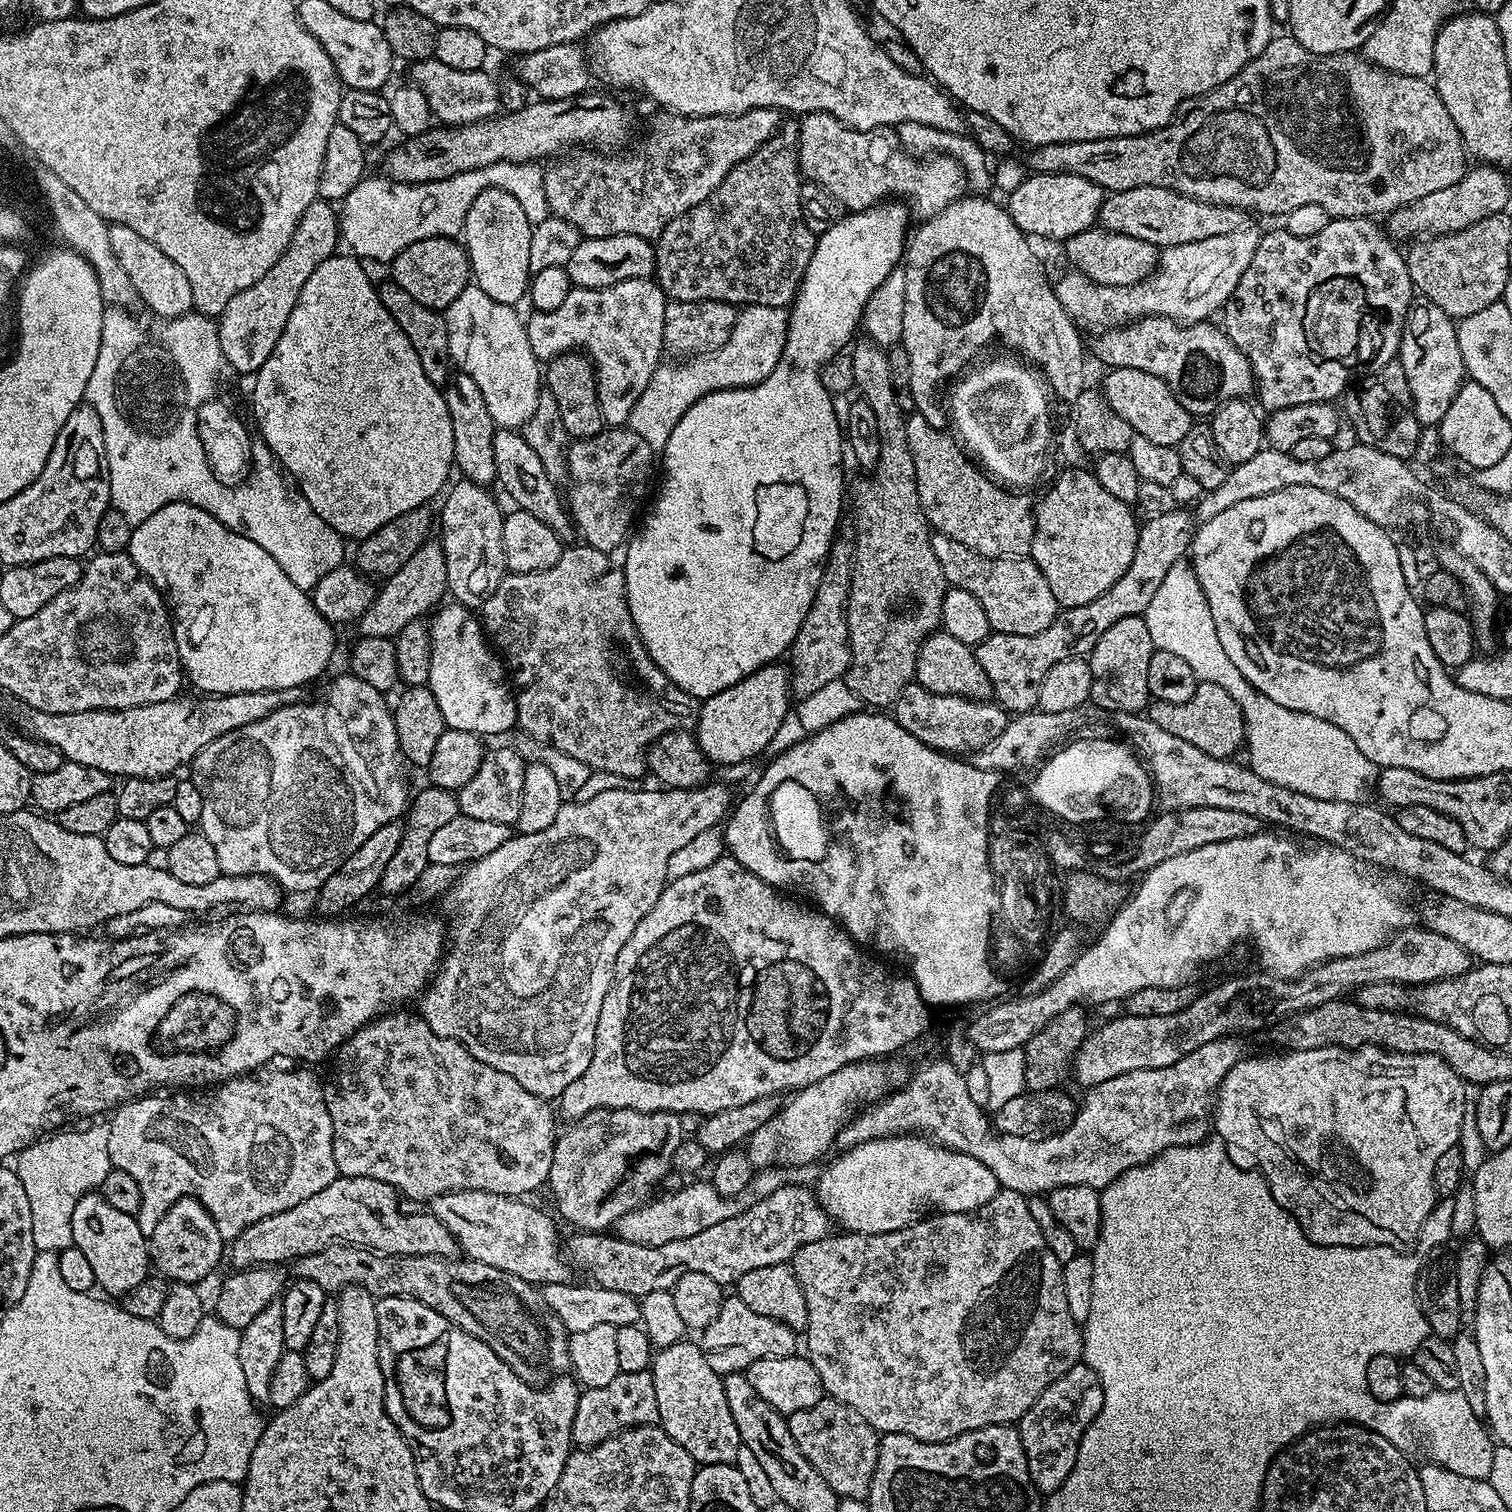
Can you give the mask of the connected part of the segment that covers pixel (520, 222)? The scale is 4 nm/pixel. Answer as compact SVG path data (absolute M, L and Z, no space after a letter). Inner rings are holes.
M487 188L482 190L482 194L478 194L478 198L474 200L470 206L470 210L466 214L466 222L464 223L464 230L462 233L462 243L468 253L468 262L472 266L472 276L474 282L482 290L486 290L496 300L502 301L504 304L513 306L519 305L519 300L523 301L528 294L530 281L533 277L532 267L530 266L530 238L532 237L532 229L534 225L532 219L526 214L526 210L522 210L522 202L518 202L518 198L514 198L512 192L507 192L501 188Z

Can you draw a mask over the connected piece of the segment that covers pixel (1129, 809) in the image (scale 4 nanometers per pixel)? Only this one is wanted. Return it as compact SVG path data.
M1106 738L1075 740L1057 749L1041 765L1030 784L1029 799L1034 804L1044 802L1072 820L1095 821L1104 814L1140 818L1148 806L1148 782L1142 770L1130 760L1134 752Z

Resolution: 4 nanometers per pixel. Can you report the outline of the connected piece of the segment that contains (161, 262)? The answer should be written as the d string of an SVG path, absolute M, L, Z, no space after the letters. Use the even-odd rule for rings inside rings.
M114 224L110 227L110 247L114 250L122 270L126 270L130 282L134 282L134 290L138 290L142 304L163 318L175 318L191 313L192 291L190 282L186 282L186 274L154 242L146 242L142 234L134 234L130 226Z

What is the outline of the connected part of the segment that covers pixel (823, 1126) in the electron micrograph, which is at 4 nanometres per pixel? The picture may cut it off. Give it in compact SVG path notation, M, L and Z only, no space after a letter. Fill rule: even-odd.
M873 1058L871 1060L859 1060L857 1064L847 1064L846 1066L842 1066L838 1070L834 1070L834 1074L826 1074L826 1078L822 1078L818 1082L814 1082L810 1086L806 1086L805 1088L799 1089L791 1097L792 1100L783 1105L781 1107L780 1111L776 1113L776 1116L774 1118L770 1118L770 1122L766 1122L766 1126L761 1126L759 1130L754 1133L751 1138L746 1141L746 1155L748 1158L748 1161L753 1166L753 1169L756 1170L772 1170L775 1169L777 1166L784 1166L780 1164L789 1164L790 1167L796 1168L799 1166L799 1164L808 1164L811 1162L811 1160L816 1159L818 1156L822 1155L824 1151L827 1150L828 1147L831 1146L833 1143L834 1145L837 1143L839 1134L841 1129L844 1128L845 1124L848 1123L849 1120L853 1119L863 1109L865 1106L871 1106L887 1097L889 1094L901 1089L904 1087L905 1084L908 1083L910 1079L910 1072L909 1069L904 1069L902 1065L899 1064L898 1061L896 1061L896 1058Z

